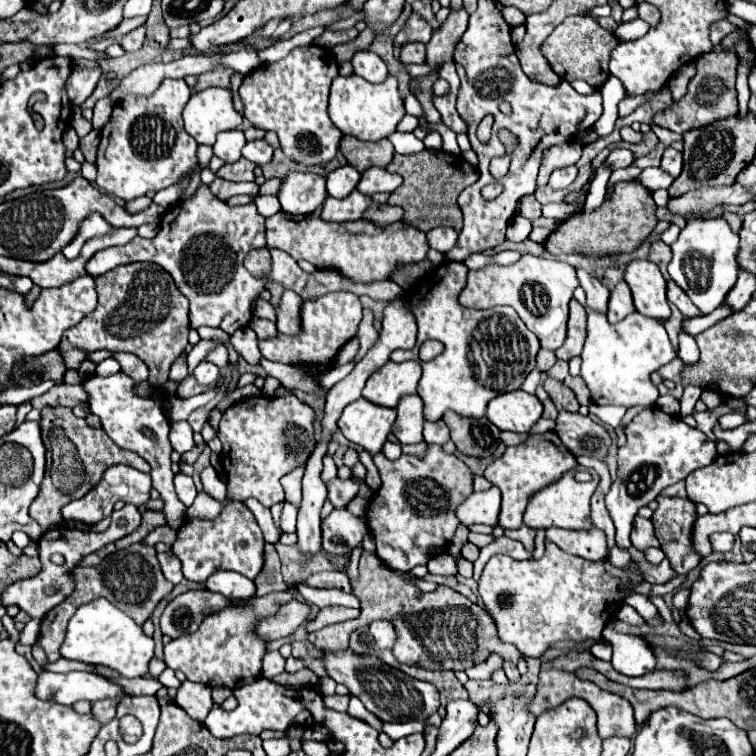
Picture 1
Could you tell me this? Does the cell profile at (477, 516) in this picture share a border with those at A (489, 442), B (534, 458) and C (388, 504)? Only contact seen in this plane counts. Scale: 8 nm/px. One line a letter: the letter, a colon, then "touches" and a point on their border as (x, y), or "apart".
A: apart
B: touches (500, 502)
C: touches (459, 505)

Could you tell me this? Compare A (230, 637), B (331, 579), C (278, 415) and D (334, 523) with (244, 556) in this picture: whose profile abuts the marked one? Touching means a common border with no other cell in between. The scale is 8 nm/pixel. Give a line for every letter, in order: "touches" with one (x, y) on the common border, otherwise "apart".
A: apart
B: apart
C: touches (235, 500)
D: apart

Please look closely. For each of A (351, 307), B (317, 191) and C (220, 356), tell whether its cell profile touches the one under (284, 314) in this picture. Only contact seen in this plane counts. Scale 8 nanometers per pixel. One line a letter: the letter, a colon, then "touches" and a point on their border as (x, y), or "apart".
A: touches (301, 324)
B: apart
C: apart

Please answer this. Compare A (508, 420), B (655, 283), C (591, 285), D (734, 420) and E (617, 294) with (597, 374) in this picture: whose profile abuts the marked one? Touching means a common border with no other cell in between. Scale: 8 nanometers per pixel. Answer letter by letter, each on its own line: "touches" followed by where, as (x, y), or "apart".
A: apart
B: touches (648, 317)
C: touches (597, 312)
D: apart
E: touches (619, 321)

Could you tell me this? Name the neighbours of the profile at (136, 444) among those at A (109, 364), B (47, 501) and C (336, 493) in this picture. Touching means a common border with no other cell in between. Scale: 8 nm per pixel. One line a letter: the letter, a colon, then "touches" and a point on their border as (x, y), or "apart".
A: touches (108, 375)
B: touches (127, 449)
C: apart

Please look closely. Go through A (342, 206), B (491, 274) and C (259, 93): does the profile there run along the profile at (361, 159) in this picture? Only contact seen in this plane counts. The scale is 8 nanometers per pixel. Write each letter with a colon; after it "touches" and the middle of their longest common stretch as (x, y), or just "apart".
A: apart
B: apart
C: touches (339, 142)

